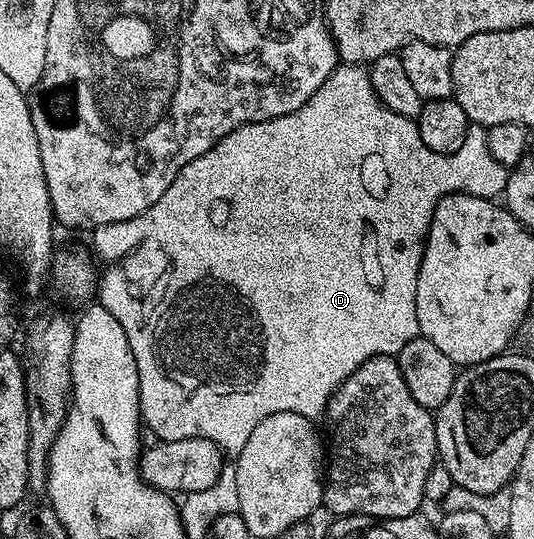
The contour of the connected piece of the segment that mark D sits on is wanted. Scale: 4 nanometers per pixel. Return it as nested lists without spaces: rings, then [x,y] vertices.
[[[339,64],[325,80],[325,84],[321,84],[321,88],[317,88],[317,92],[313,92],[311,99],[300,110],[285,116],[270,118],[264,122],[245,124],[241,128],[229,132],[229,136],[225,136],[217,144],[213,144],[213,148],[209,148],[209,152],[197,156],[197,160],[189,160],[189,164],[185,164],[185,168],[181,168],[181,172],[177,172],[177,180],[173,180],[173,184],[169,184],[169,188],[165,188],[165,196],[161,196],[161,200],[157,200],[157,204],[153,204],[153,208],[149,208],[133,220],[125,220],[112,226],[98,226],[93,232],[93,238],[95,238],[93,254],[101,267],[97,274],[97,302],[98,305],[104,306],[109,312],[113,312],[117,324],[121,324],[121,328],[125,328],[125,337],[129,340],[129,348],[133,352],[133,360],[137,364],[139,412],[142,425],[146,429],[148,426],[156,434],[154,437],[161,442],[185,440],[186,438],[204,438],[205,440],[213,440],[213,444],[217,444],[224,455],[236,456],[242,452],[245,442],[252,435],[257,424],[260,424],[261,420],[265,420],[267,416],[272,416],[275,412],[295,412],[312,420],[318,419],[318,414],[320,417],[326,411],[327,401],[331,399],[336,388],[346,378],[353,376],[353,372],[357,372],[357,368],[361,368],[361,364],[365,364],[365,360],[380,356],[398,356],[401,348],[405,348],[405,344],[409,344],[409,340],[420,337],[419,321],[417,320],[417,276],[423,259],[423,247],[427,245],[427,233],[431,227],[433,212],[437,208],[437,204],[450,194],[471,194],[474,198],[495,200],[502,195],[507,183],[508,167],[502,166],[497,160],[493,160],[487,143],[487,132],[488,127],[486,126],[468,125],[465,144],[461,144],[461,148],[457,148],[455,154],[433,152],[421,140],[419,127],[412,119],[385,108],[385,104],[379,102],[379,97],[373,92],[370,73],[362,65]]]

